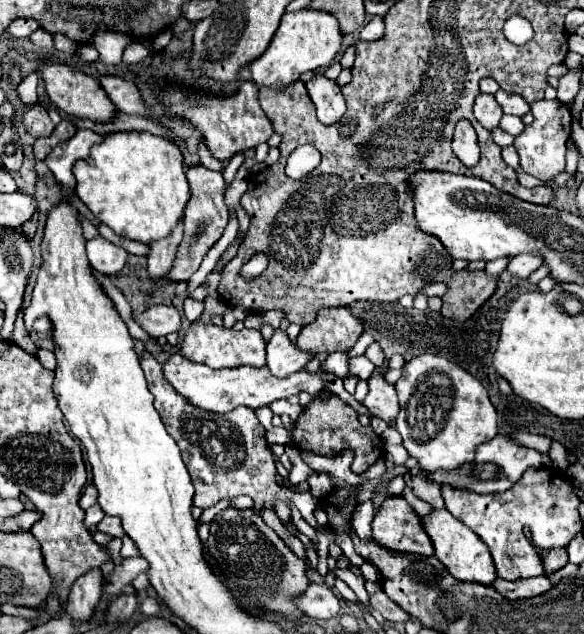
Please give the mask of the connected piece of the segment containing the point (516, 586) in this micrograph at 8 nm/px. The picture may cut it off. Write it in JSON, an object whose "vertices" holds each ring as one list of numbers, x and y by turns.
{"vertices":[[547,575,541,577,531,577,531,579,517,579,517,581,503,581,503,579,495,579,491,583,491,587,495,587,505,599,527,599,527,597,535,597,541,595,543,591,549,591,553,585,547,579]]}

